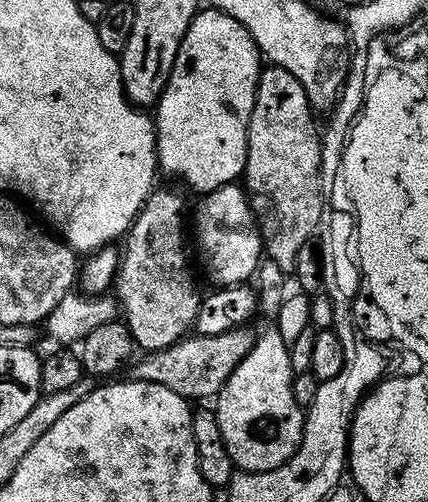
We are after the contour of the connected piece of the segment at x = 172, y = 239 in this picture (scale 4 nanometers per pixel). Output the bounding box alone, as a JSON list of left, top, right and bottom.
[114,187,202,353]

